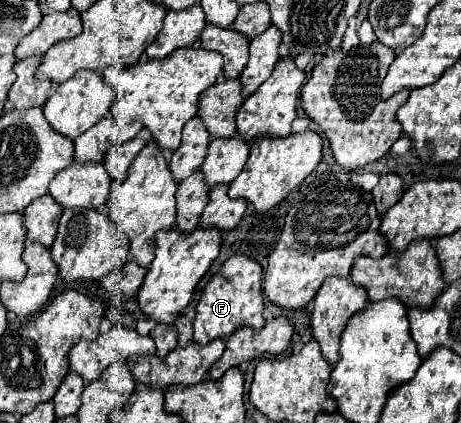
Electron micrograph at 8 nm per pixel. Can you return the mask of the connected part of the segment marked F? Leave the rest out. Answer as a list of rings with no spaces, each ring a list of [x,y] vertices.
[[[232,255],[226,259],[216,275],[210,277],[196,305],[194,341],[206,345],[214,337],[228,337],[236,327],[250,325],[264,327],[264,291],[262,291],[262,265],[246,255]]]

